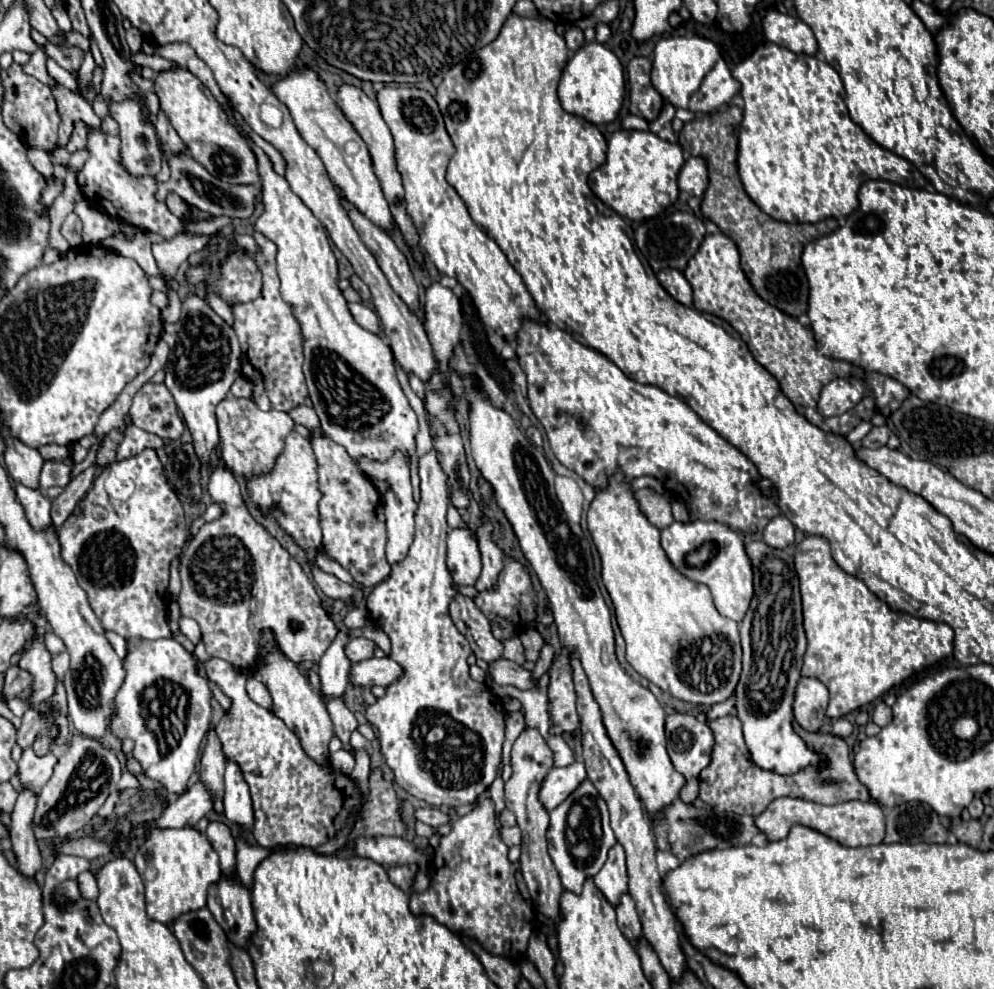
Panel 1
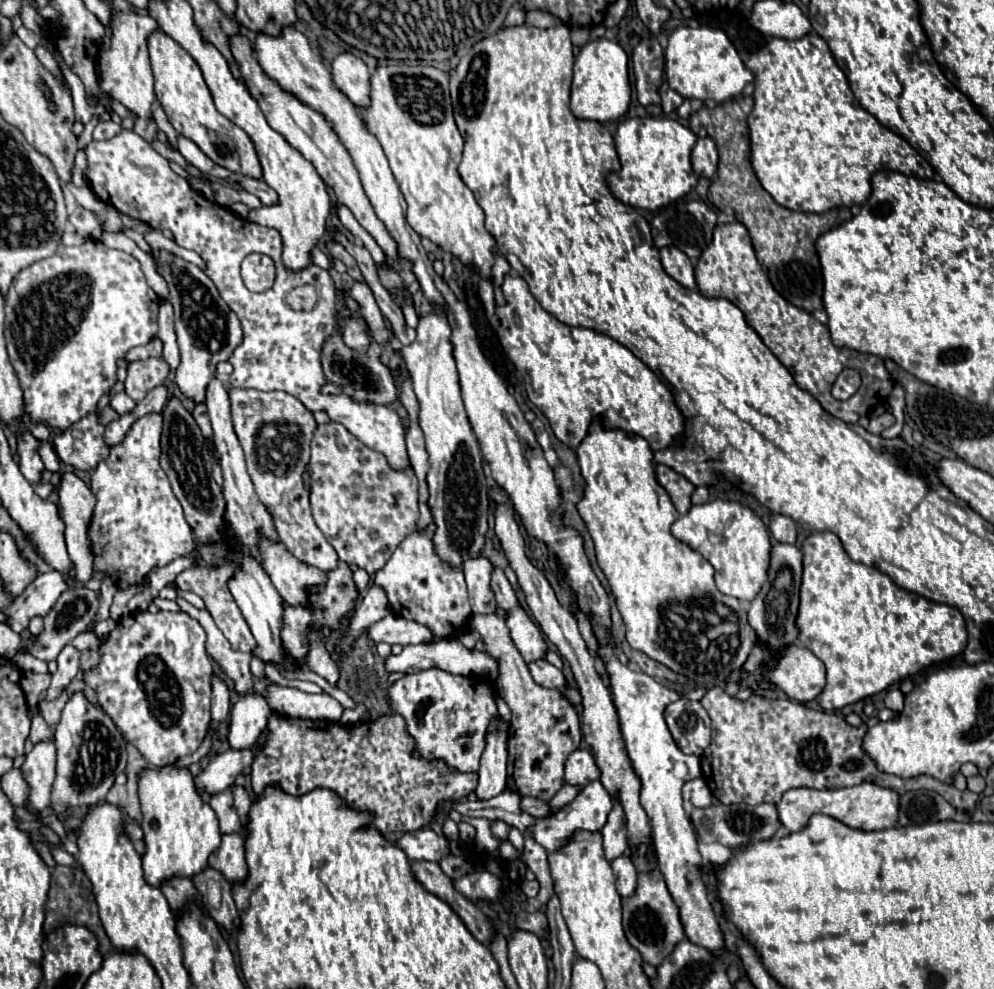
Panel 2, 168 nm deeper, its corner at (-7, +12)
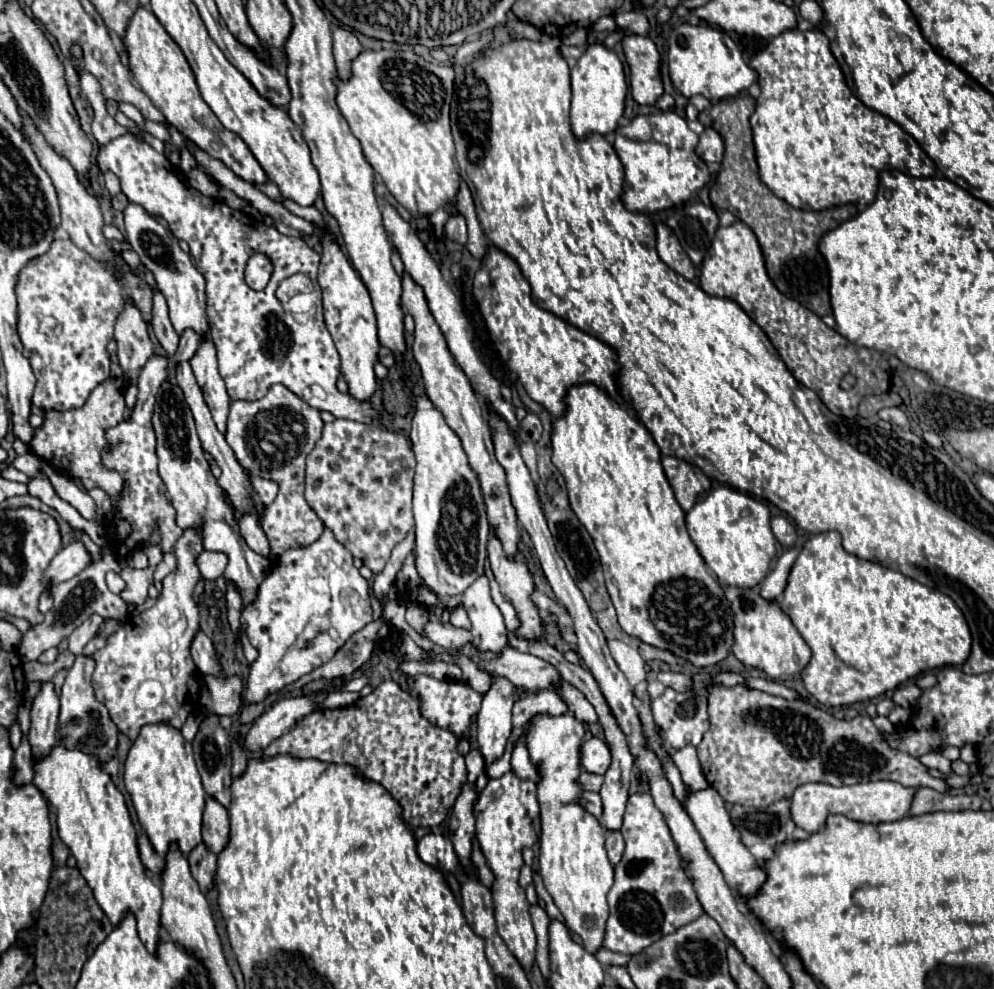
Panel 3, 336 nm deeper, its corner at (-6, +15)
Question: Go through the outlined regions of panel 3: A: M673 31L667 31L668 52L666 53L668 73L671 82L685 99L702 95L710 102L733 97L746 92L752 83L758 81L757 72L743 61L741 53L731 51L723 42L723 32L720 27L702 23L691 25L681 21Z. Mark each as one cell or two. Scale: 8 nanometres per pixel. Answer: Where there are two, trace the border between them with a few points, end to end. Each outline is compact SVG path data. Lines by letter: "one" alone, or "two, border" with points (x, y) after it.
A: one

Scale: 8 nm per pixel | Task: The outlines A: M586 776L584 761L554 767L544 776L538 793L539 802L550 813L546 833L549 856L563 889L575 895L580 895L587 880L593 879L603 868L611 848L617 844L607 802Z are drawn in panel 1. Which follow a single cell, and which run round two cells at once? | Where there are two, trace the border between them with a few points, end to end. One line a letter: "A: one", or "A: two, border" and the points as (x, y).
A: two, border (586, 778), (567, 797), (549, 812)

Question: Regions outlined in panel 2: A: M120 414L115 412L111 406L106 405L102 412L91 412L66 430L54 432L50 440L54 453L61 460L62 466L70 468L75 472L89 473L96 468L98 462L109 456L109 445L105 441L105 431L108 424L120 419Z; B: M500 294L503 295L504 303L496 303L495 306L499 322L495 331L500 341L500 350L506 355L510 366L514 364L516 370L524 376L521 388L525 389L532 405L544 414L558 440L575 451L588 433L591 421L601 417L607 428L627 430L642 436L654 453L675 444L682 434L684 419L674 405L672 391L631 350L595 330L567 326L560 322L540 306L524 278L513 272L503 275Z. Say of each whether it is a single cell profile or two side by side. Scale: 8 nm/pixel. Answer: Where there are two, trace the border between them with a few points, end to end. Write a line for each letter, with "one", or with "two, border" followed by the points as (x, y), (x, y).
A: one
B: one

